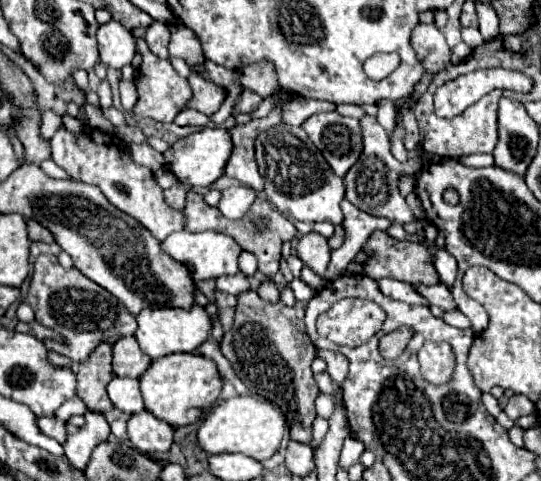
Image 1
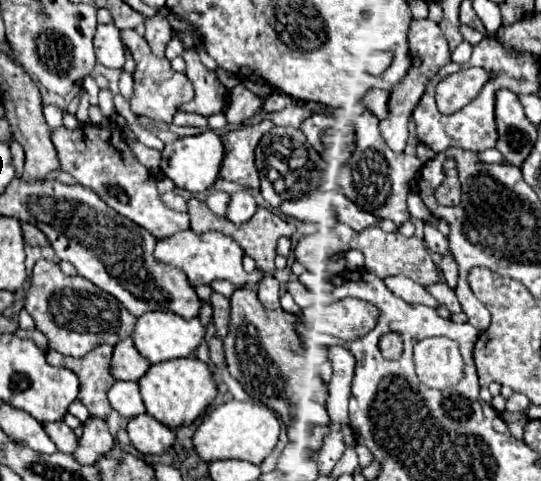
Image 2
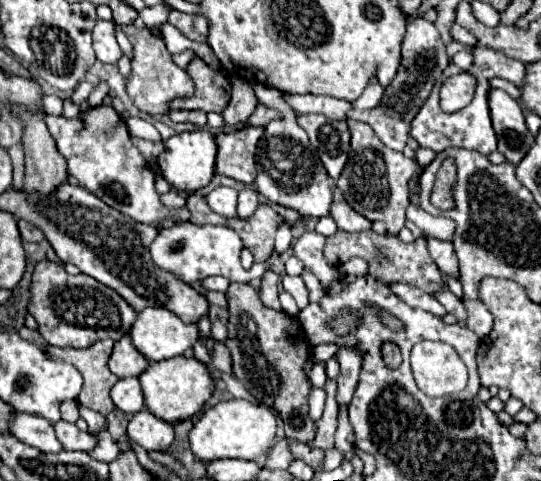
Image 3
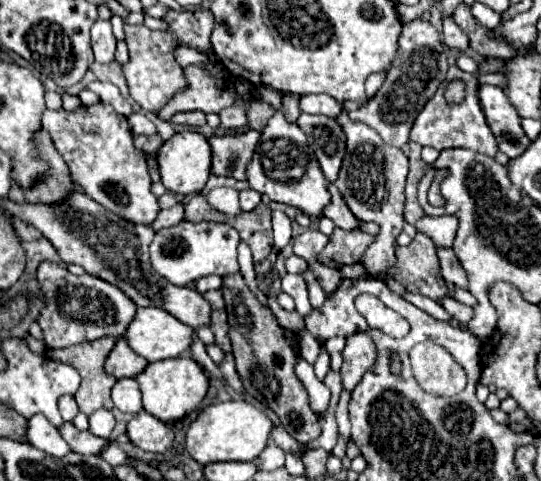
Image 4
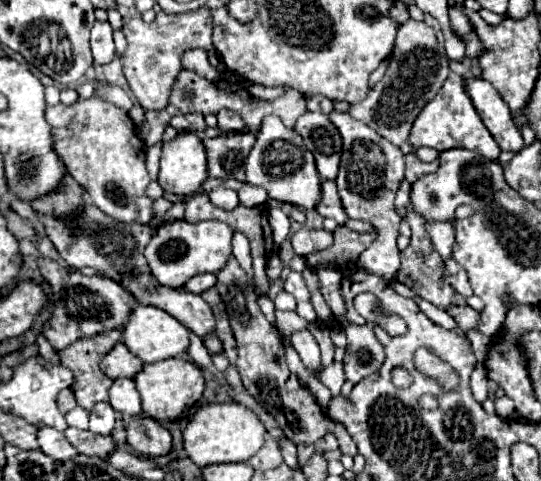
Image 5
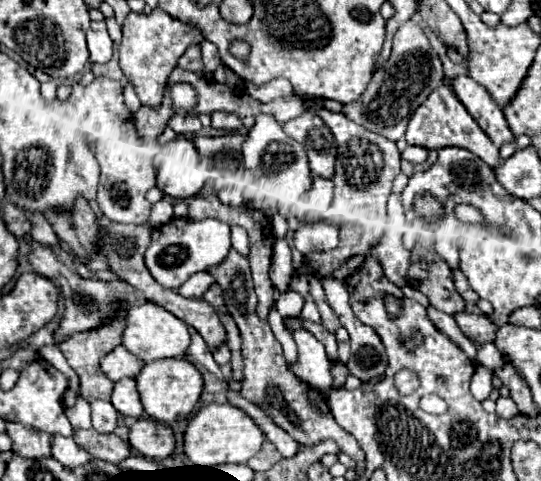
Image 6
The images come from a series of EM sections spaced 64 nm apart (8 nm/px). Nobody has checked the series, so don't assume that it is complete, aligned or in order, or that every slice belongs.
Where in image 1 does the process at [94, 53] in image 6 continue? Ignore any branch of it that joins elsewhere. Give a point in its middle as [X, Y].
[116, 45]

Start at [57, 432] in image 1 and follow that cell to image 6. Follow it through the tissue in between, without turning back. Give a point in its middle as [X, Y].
[109, 448]

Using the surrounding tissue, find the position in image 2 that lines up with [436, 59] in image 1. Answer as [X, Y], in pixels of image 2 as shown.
[436, 56]

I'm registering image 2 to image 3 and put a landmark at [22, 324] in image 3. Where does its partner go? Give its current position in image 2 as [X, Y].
[22, 327]

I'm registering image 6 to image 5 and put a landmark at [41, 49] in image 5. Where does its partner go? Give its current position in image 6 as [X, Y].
[38, 48]

